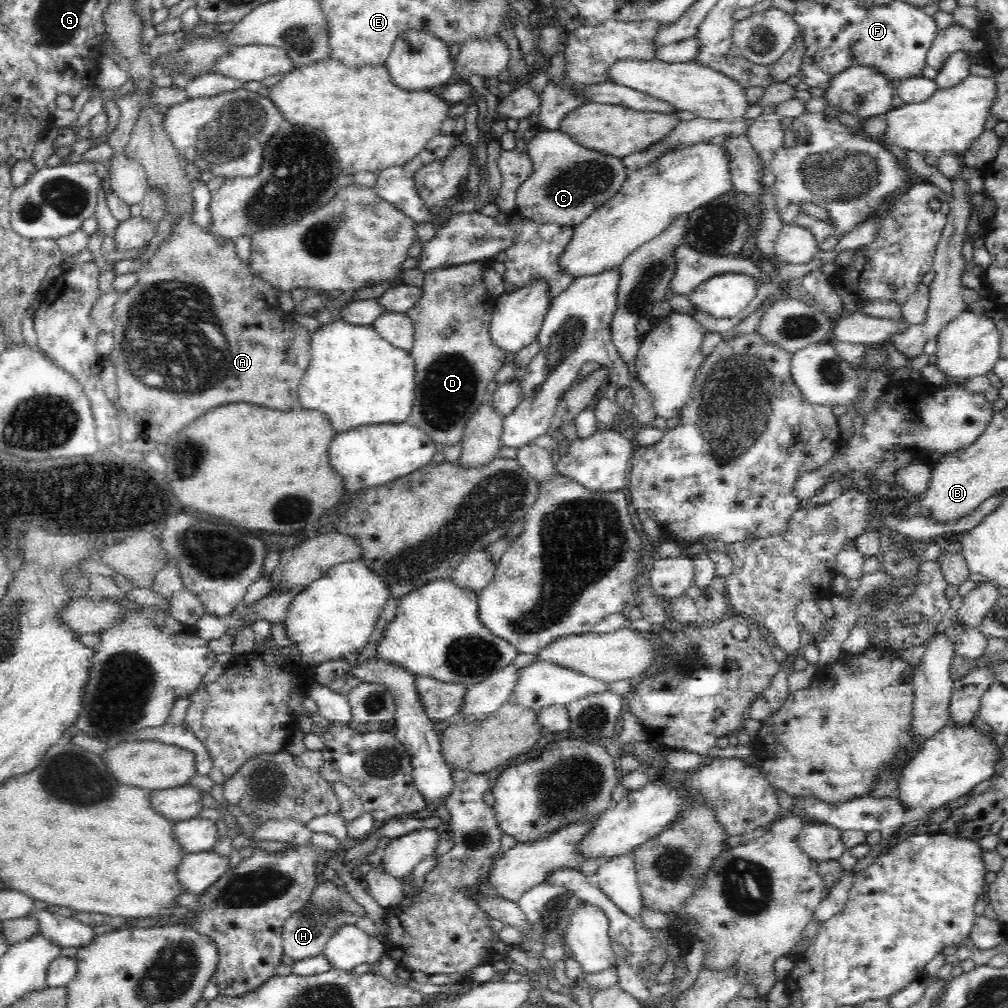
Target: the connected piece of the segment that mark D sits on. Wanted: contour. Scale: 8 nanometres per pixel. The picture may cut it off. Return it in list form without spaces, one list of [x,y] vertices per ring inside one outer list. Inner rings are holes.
[[[480,261],[462,264],[446,270],[433,269],[425,273],[421,299],[406,312],[414,323],[414,342],[411,358],[416,366],[414,404],[408,421],[428,434],[435,442],[452,445],[461,442],[467,423],[477,412],[488,394],[486,389],[495,380],[496,372],[504,365],[506,353],[491,339],[490,324],[492,309],[497,296],[492,296],[482,284]]]

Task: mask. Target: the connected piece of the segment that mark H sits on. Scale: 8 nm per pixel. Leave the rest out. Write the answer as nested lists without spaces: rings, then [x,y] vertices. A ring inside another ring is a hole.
[[[329,876],[317,885],[313,899],[314,902],[300,908],[300,911],[290,916],[287,923],[283,924],[283,954],[290,956],[293,960],[307,959],[322,954],[330,936],[340,926],[356,925],[367,914],[366,910],[352,898],[345,888],[339,888],[333,884]]]

